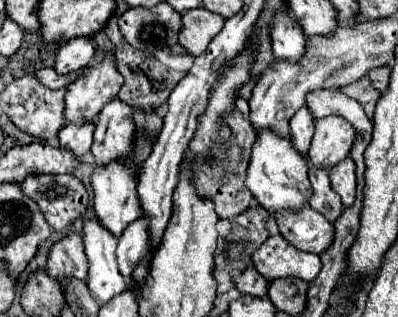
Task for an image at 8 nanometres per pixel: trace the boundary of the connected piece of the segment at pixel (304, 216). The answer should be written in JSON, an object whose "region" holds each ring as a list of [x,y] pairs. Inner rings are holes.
{"region":[[[308,205],[298,211],[282,209],[272,213],[272,219],[276,221],[282,237],[296,249],[320,255],[332,241],[332,223],[324,221],[324,217]]]}

